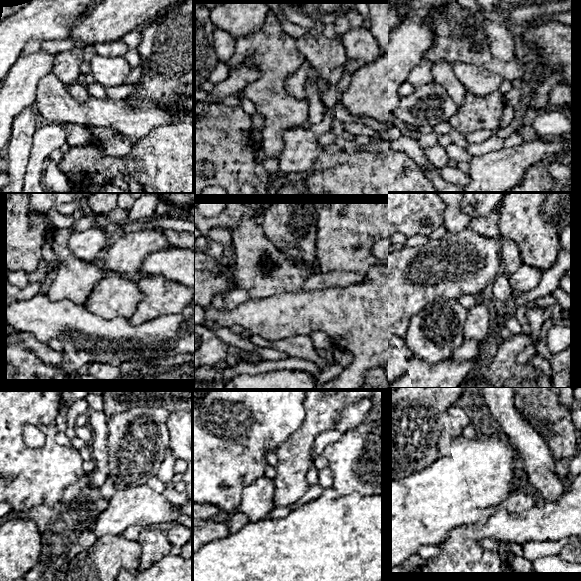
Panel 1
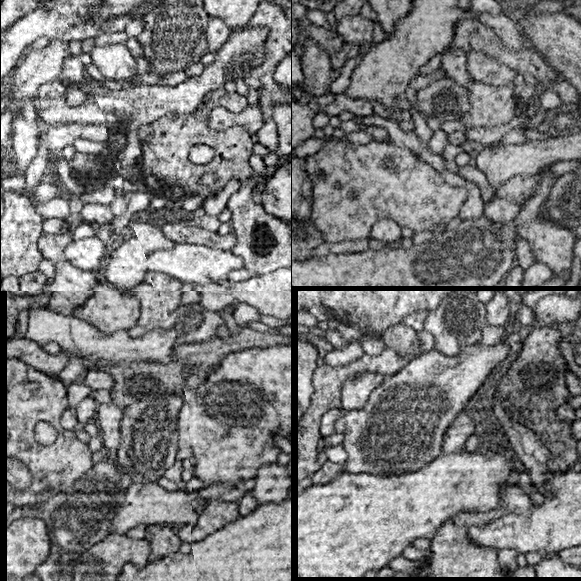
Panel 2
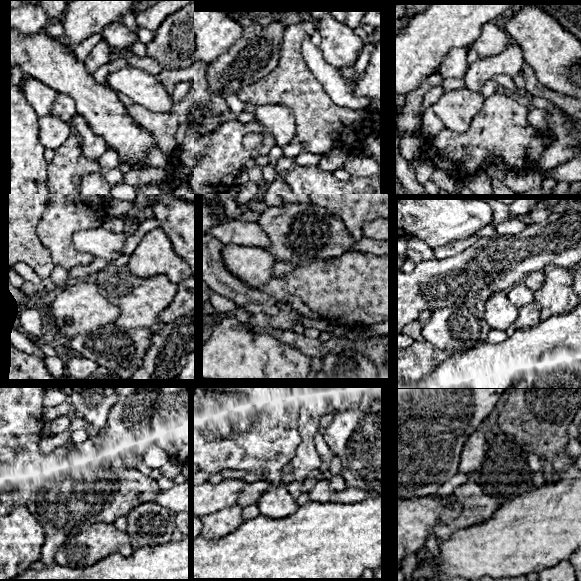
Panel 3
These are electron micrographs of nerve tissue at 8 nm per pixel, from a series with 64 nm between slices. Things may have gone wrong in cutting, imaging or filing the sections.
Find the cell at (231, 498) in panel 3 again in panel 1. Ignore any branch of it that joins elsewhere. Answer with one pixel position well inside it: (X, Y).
(140, 506)

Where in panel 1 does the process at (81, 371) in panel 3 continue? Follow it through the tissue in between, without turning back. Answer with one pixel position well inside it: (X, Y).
(102, 371)

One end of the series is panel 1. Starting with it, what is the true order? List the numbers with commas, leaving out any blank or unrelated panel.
1, 2, 3

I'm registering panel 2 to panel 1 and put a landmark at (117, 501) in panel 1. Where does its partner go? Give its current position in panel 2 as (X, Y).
(126, 498)

